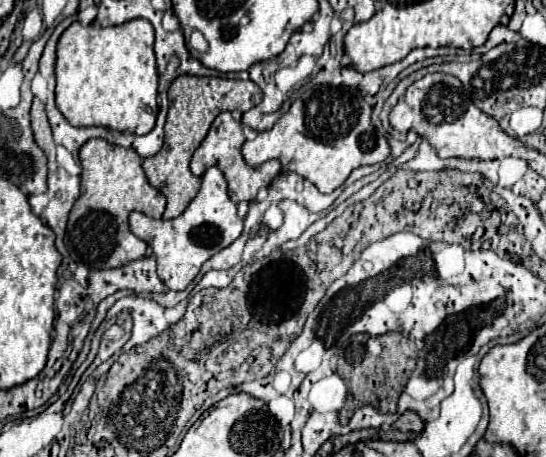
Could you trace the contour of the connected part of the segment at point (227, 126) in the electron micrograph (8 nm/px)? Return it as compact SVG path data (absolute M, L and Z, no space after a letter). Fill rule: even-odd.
M220 112L216 116L216 120L212 122L206 138L202 140L202 144L198 146L198 150L194 152L192 156L192 162L190 162L190 170L194 176L202 176L202 172L210 166L218 166L226 180L228 180L228 192L230 192L230 198L238 204L242 200L256 200L256 194L260 192L260 188L268 186L280 172L280 162L278 160L268 160L266 164L262 166L248 166L242 158L242 144L244 144L244 132L242 132L242 124L238 120L232 118L230 112Z

